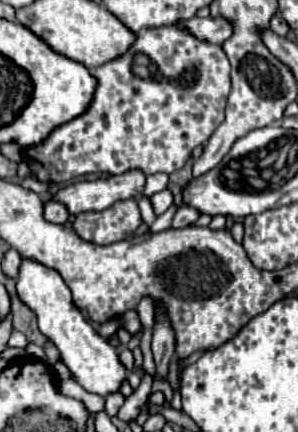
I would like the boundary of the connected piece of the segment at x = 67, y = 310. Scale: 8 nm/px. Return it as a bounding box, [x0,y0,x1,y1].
[16,259,128,397]

